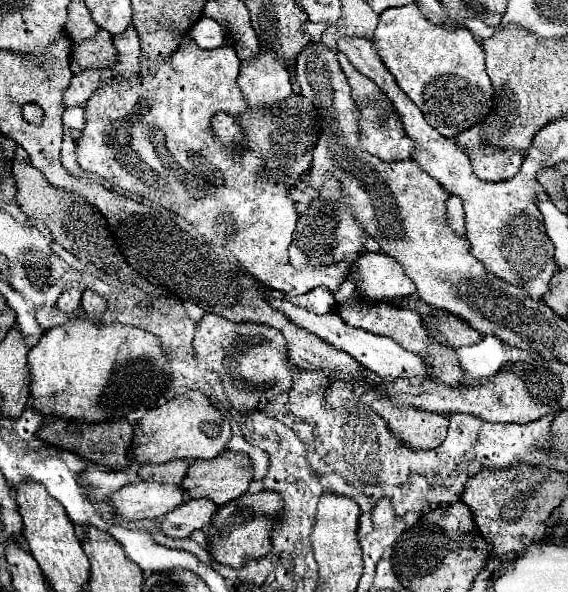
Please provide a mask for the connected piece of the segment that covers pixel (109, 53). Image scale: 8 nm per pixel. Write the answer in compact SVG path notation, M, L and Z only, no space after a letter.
M99 29L97 37L73 45L73 57L83 69L109 69L117 63L117 49L105 29Z

